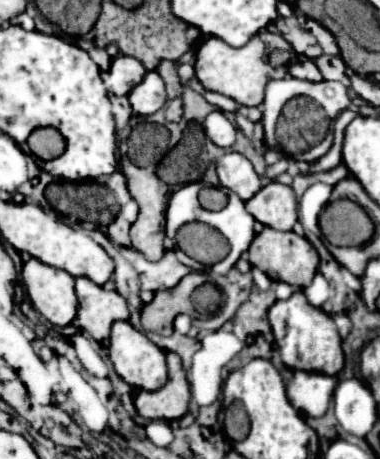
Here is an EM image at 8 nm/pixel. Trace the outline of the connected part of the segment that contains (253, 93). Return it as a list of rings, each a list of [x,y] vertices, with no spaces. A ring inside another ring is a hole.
[[[265,28],[255,34],[245,46],[233,48],[221,38],[209,36],[203,40],[203,44],[197,48],[195,54],[195,76],[203,84],[205,90],[213,90],[219,94],[225,94],[233,98],[241,106],[259,106],[263,102],[263,90],[269,80],[283,78],[287,74],[287,68],[275,68],[269,64],[269,54],[275,50],[289,50],[287,42],[279,34],[271,34]]]

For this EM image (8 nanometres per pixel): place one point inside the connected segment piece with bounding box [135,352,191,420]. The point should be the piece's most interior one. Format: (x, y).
(170, 402)

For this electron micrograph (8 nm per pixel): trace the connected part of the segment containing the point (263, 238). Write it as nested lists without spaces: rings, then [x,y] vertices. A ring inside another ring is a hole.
[[[267,226],[251,242],[251,246],[247,250],[247,256],[249,256],[249,262],[253,266],[257,266],[259,270],[263,270],[271,280],[287,282],[287,284],[291,284],[295,288],[301,288],[301,290],[311,284],[313,276],[317,274],[317,266],[319,266],[319,254],[309,244],[307,238],[297,236],[295,232],[279,232],[279,230],[267,228]]]

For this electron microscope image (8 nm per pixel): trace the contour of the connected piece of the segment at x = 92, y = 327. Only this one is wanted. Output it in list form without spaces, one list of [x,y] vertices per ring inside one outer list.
[[[89,278],[75,280],[75,294],[79,300],[77,324],[97,342],[103,342],[111,334],[111,324],[117,320],[129,320],[129,310],[125,298],[91,282]]]

